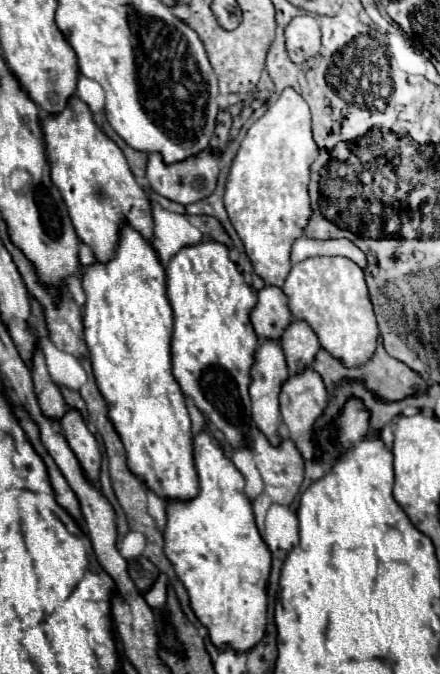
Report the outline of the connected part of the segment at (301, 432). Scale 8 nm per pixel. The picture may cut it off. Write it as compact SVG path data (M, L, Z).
M305 368L299 374L289 376L283 384L281 384L281 394L279 394L279 412L281 412L281 420L283 426L287 426L287 432L291 436L291 440L295 440L299 452L311 460L315 458L315 446L313 446L313 422L317 420L317 416L323 414L327 406L327 390L325 384L321 380L321 376L313 370L313 368Z

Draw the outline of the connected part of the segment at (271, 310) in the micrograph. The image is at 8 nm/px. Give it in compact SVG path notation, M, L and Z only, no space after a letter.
M263 286L257 292L257 304L251 310L251 324L259 338L271 336L273 340L279 338L279 332L291 320L291 310L287 308L287 296L277 286Z

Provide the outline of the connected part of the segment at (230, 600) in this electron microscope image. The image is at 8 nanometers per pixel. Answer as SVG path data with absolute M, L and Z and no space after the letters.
M203 428L193 438L195 468L199 472L199 494L191 500L167 500L167 522L163 530L165 556L173 564L175 574L183 582L191 608L203 626L209 630L209 638L217 648L233 648L247 652L261 642L267 624L267 580L271 574L271 552L263 542L251 508L251 500L245 496L245 478L235 468L219 442L213 442L211 434Z

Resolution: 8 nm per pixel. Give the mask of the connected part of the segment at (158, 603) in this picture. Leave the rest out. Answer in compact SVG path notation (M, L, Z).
M161 574L161 576L157 578L157 582L153 584L153 588L145 594L147 604L151 604L157 614L159 614L159 608L163 608L163 600L167 598L165 592L167 592L167 578L165 578L165 574Z

